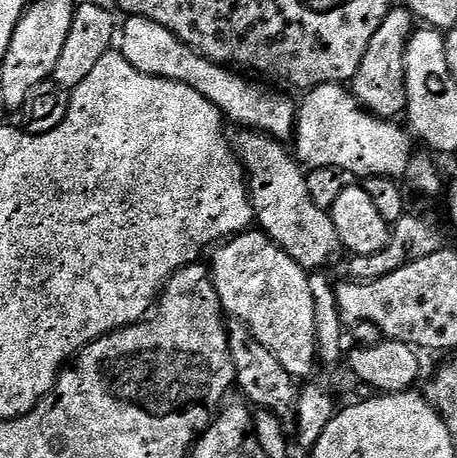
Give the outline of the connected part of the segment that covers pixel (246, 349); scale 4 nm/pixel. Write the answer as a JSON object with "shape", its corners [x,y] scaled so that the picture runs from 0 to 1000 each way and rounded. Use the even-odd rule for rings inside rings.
{"shape":[[[505,712],[495,725],[495,742],[512,799],[516,845],[532,854],[523,856],[538,878],[575,897],[593,897],[619,919],[641,917],[652,902],[656,852],[643,821],[630,814],[630,806],[621,806],[621,797],[613,797],[613,788],[604,788],[604,779],[595,779],[595,771],[586,771],[586,762],[578,762],[578,753],[569,753],[569,745],[560,745],[560,736],[551,736],[540,714]]]}

